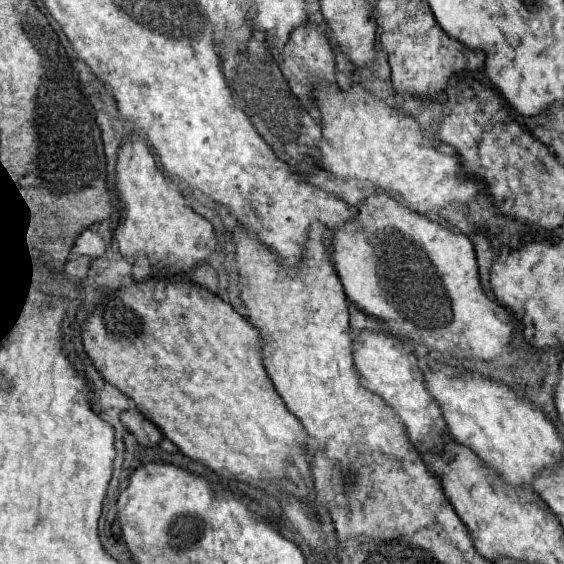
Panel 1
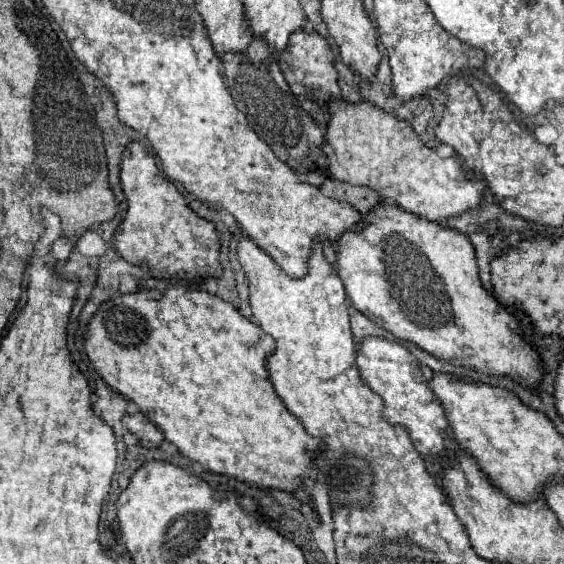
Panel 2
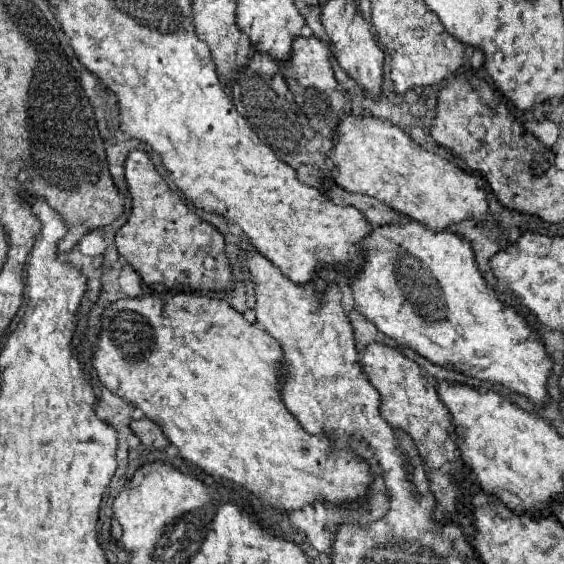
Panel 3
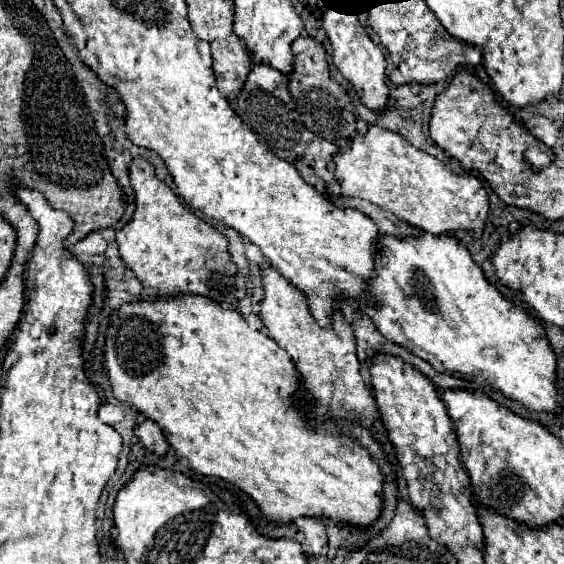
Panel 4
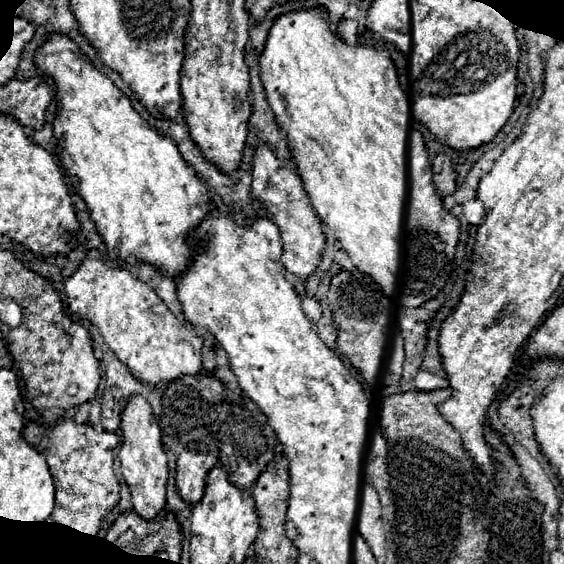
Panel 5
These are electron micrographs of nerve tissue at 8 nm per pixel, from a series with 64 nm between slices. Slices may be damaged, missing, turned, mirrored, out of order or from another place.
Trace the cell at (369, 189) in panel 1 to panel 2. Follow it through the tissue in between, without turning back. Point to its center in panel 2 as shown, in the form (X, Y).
(365, 201)

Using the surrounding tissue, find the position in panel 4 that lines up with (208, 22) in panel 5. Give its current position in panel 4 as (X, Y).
(449, 498)

